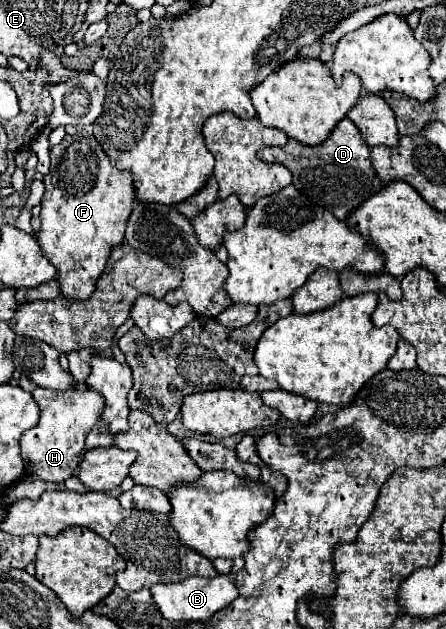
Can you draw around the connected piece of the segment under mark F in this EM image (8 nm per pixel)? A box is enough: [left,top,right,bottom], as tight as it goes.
[36,131,136,299]

